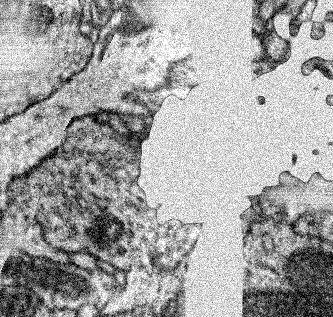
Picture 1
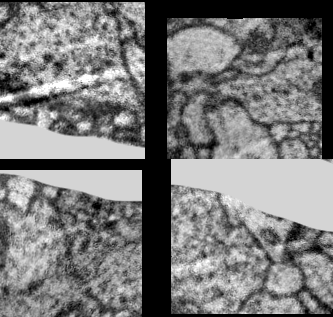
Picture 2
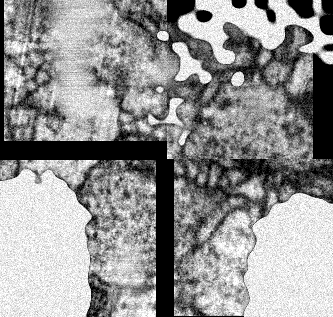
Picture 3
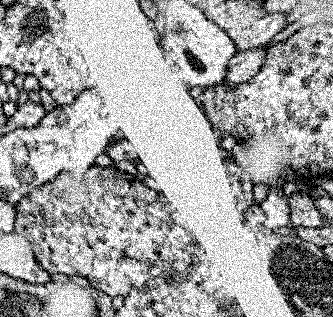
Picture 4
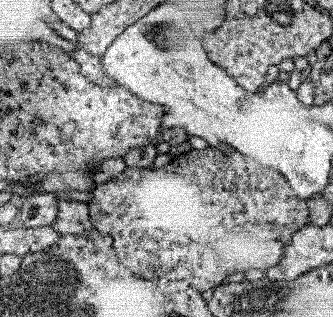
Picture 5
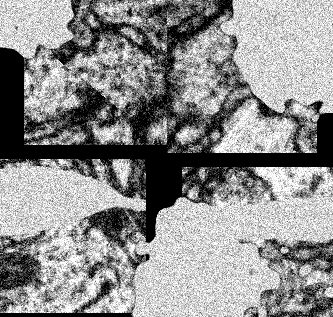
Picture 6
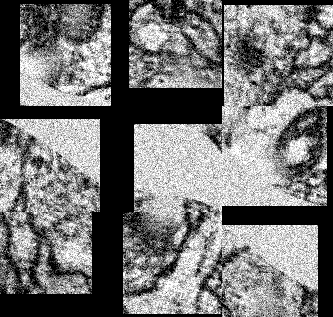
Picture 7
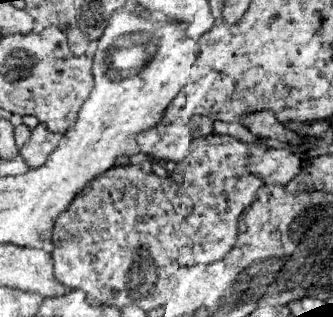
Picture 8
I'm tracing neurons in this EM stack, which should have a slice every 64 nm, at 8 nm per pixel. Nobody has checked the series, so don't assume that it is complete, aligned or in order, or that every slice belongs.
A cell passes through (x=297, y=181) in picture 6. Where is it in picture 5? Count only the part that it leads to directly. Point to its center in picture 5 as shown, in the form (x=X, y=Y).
(x=175, y=74)

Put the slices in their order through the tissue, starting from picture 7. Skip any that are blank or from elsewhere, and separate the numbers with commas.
7, 8, 1, 5, 4, 2, 3, 6

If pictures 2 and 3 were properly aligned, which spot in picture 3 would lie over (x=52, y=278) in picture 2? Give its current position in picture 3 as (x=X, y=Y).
(x=209, y=268)

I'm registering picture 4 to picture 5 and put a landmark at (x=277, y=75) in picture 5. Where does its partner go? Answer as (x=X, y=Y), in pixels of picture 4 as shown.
(x=36, y=86)

